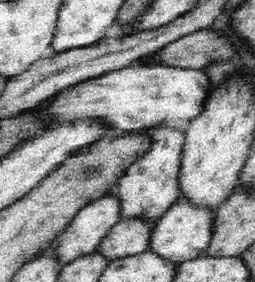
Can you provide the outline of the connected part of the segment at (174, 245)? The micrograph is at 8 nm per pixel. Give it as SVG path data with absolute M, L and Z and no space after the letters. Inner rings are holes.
M181 195L154 223L149 249L178 264L186 259L203 255L214 235L216 210L208 208L208 205L192 204L187 195Z

